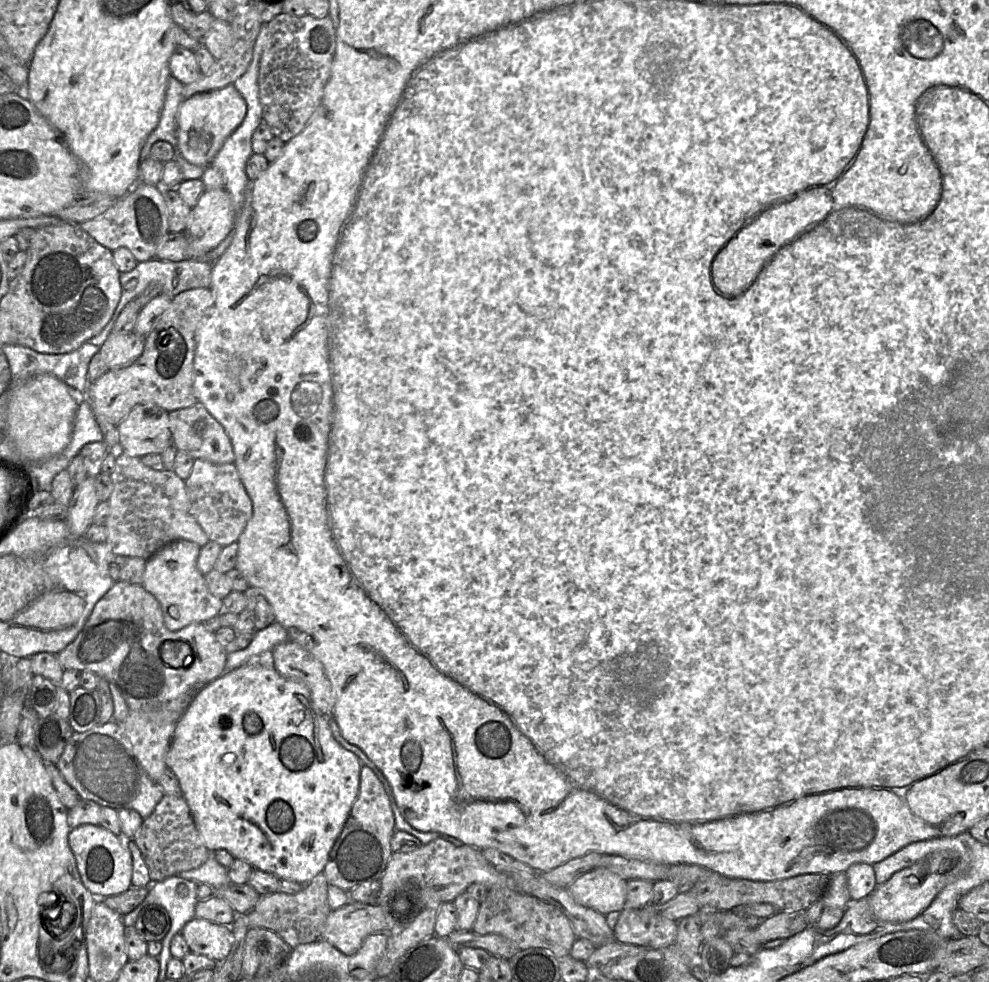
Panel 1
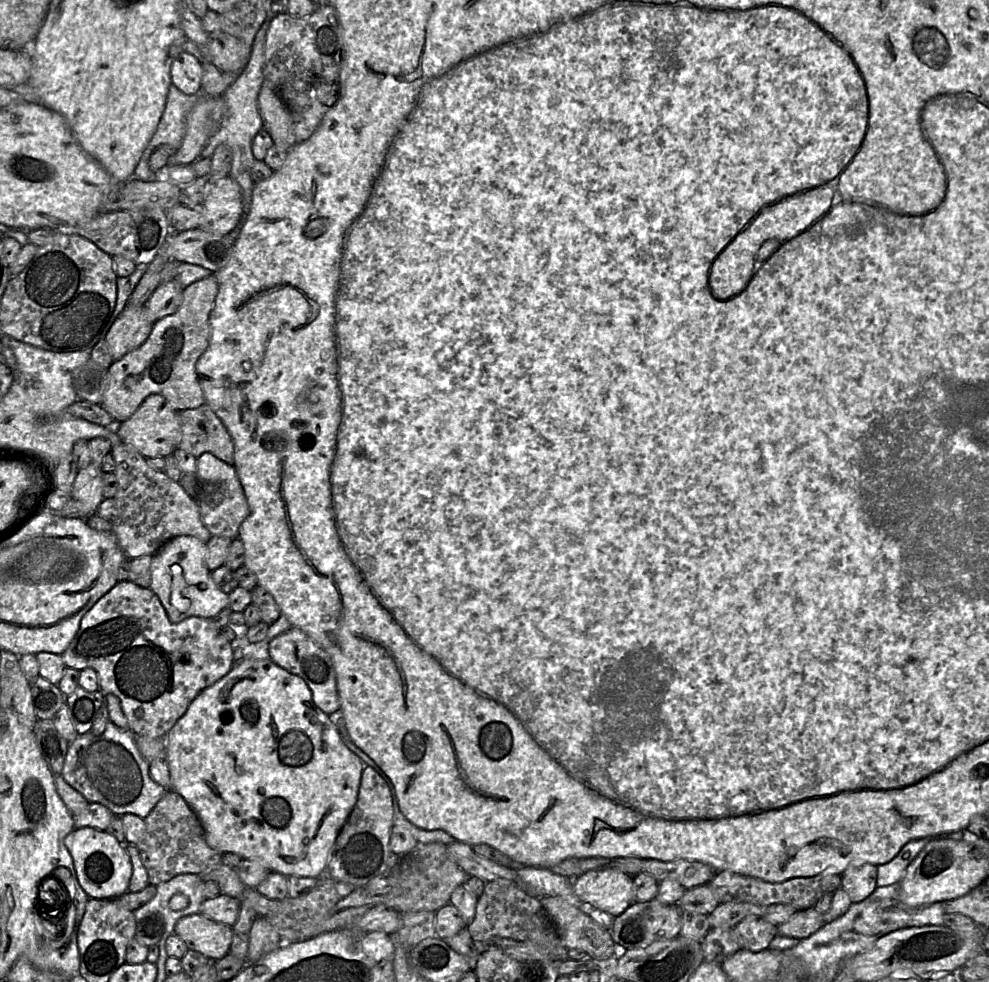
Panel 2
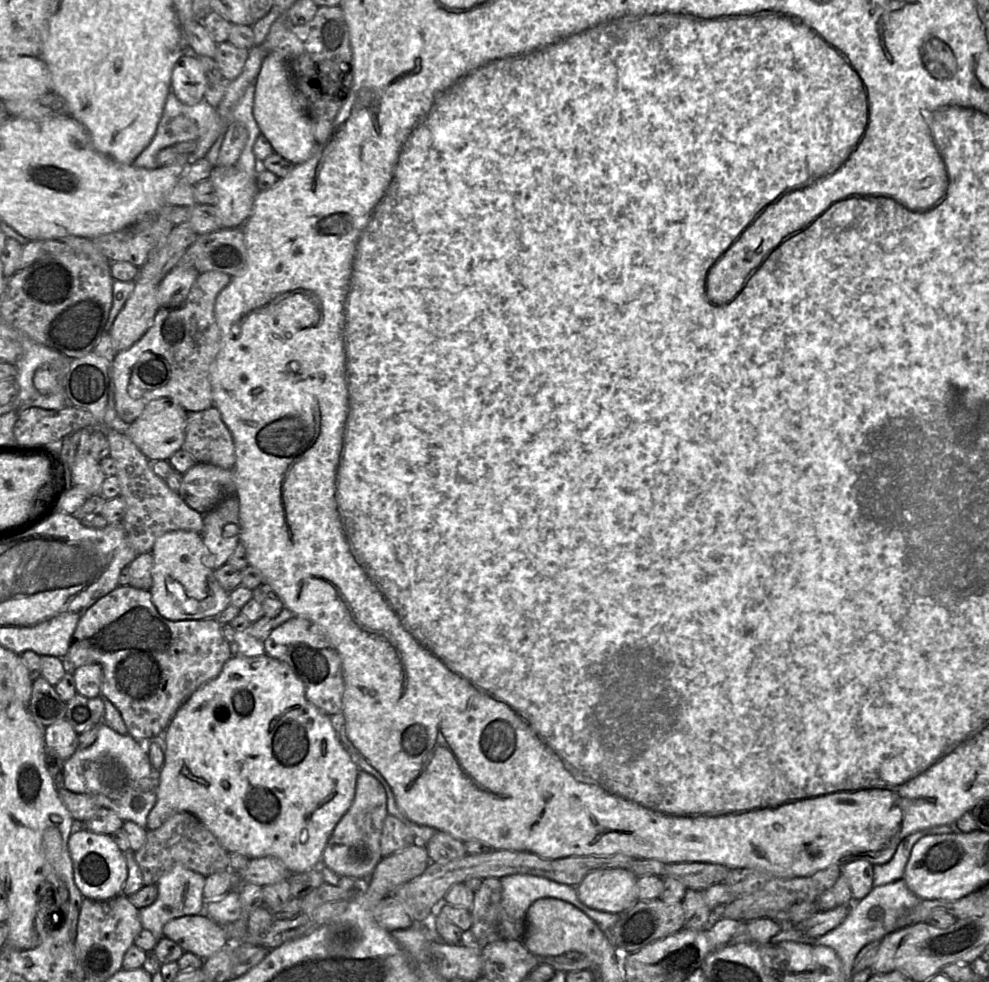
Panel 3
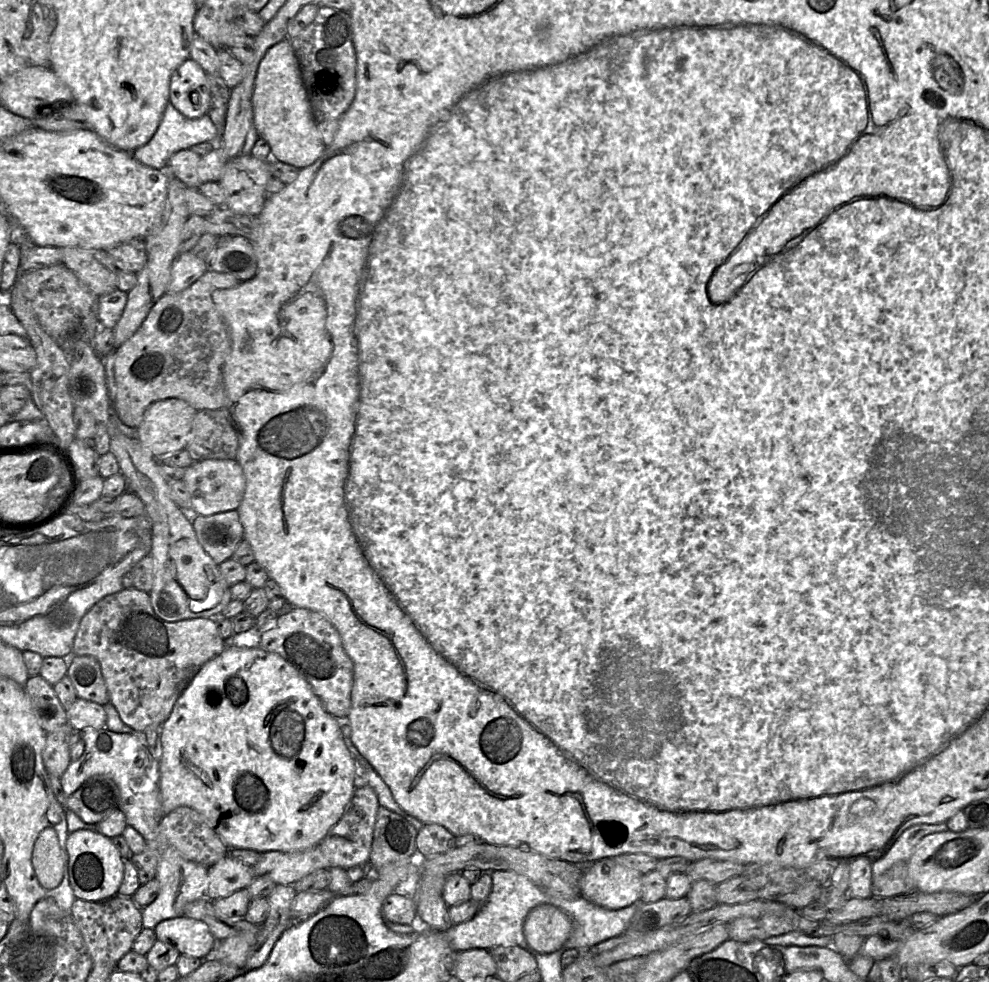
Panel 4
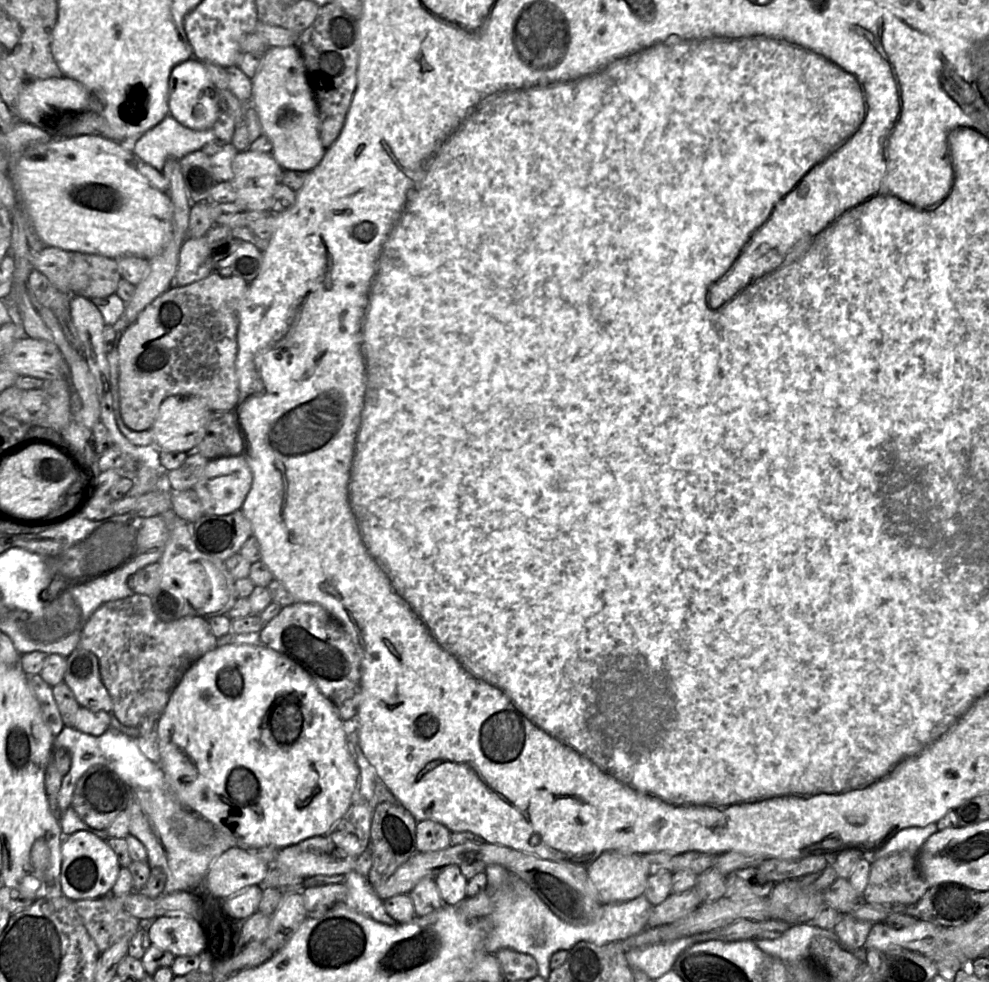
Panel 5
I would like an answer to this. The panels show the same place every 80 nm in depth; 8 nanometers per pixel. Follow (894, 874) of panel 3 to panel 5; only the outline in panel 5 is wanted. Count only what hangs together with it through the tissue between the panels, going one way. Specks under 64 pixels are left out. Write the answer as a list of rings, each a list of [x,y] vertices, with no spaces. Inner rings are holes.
[[[936,823],[926,826],[915,826],[900,830],[873,854],[870,859],[885,857],[902,851],[919,853],[925,841],[938,831]]]

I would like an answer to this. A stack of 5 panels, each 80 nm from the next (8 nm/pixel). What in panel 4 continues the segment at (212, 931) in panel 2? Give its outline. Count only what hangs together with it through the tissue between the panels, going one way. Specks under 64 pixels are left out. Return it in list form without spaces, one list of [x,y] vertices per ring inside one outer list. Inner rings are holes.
[[[185,916],[166,919],[154,928],[157,940],[175,947],[181,955],[208,959],[218,941],[208,926]]]

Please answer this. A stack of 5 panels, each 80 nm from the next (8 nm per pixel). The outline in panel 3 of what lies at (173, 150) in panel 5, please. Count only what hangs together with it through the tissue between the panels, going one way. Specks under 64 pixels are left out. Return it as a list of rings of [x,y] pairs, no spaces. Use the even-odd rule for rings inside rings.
[[[170,91],[165,100],[160,121],[153,139],[136,157],[133,164],[141,168],[155,169],[158,167],[157,154],[160,150],[178,143],[198,141],[213,126],[221,126],[220,116],[216,108],[209,105],[206,101],[201,101],[196,105],[186,105]]]

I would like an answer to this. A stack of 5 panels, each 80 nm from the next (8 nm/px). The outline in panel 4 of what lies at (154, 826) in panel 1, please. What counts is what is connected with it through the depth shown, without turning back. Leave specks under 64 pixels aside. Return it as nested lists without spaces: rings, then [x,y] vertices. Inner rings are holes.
[[[181,806],[162,817],[155,837],[145,841],[145,849],[133,854],[131,862],[137,870],[140,884],[144,885],[156,877],[159,861],[167,850],[176,850],[186,860],[210,867],[227,856],[229,849],[203,815],[193,808]]]

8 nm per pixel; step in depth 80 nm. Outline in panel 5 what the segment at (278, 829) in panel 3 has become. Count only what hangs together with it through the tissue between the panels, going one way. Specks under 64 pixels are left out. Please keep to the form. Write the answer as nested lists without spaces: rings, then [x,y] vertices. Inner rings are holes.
[[[262,644],[217,646],[185,672],[161,715],[161,766],[168,786],[180,804],[209,821],[216,829],[235,838],[241,848],[285,848],[308,838],[326,835],[343,817],[354,800],[359,768],[348,749],[343,723],[332,702],[318,689],[312,677],[283,654]]]

